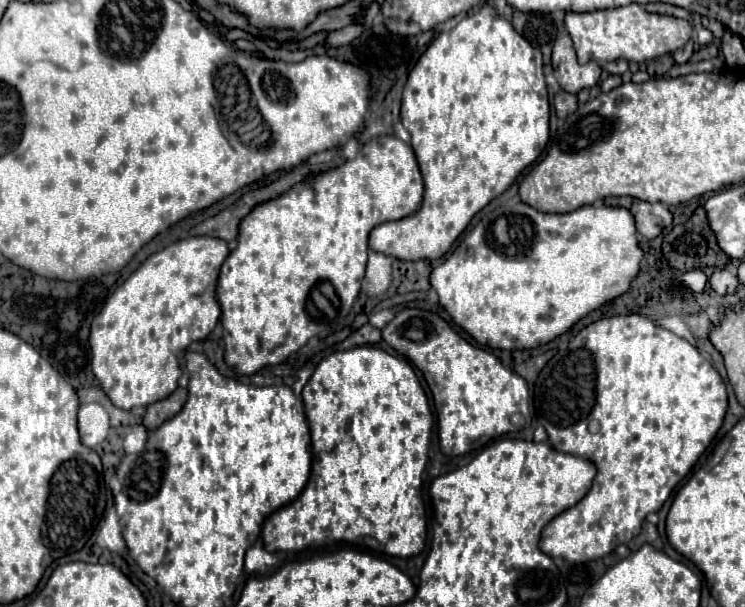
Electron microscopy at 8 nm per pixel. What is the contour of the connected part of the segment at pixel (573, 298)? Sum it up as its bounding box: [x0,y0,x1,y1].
[429,202,643,350]

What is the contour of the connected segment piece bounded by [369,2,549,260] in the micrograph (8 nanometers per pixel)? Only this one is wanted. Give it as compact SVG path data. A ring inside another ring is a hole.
M491 2L483 4L479 8L479 12L471 12L467 18L463 18L453 30L439 34L429 48L423 52L423 56L417 60L415 68L409 72L407 84L403 88L403 102L401 102L401 122L407 128L407 132L411 134L411 146L423 176L423 186L425 186L425 194L423 194L423 202L421 208L411 214L409 218L401 218L395 222L383 222L379 226L375 226L369 234L369 248L381 254L387 254L391 258L399 258L399 260L421 260L421 258L441 258L445 252L451 250L451 244L457 240L457 236L467 228L467 224L471 222L471 218L485 208L493 198L497 198L501 192L505 192L513 180L529 166L533 164L541 152L545 150L547 142L549 142L549 98L547 98L547 84L543 78L543 62L541 62L541 52L537 48L533 48L521 34L515 32L515 28L511 26L511 22L503 20L495 8L491 6Z

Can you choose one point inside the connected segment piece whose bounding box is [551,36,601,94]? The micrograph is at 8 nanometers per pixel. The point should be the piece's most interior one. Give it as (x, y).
(572, 76)

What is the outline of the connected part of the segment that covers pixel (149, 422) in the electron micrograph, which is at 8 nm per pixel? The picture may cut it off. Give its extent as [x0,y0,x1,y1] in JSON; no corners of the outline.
[141,388,187,430]

